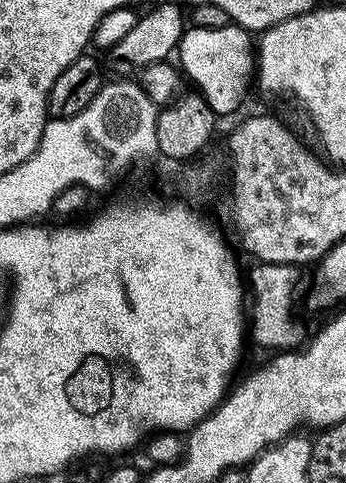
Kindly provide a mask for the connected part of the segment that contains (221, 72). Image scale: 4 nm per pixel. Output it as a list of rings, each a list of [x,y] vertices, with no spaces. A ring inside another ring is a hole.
[[[234,24],[216,30],[184,29],[183,38],[179,41],[177,62],[186,81],[195,82],[194,89],[207,99],[216,116],[231,114],[242,104],[247,89],[253,86],[253,71],[257,66],[252,35]]]

